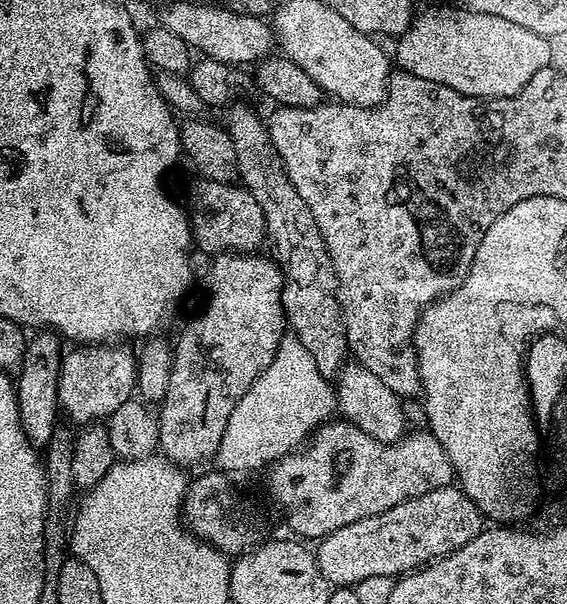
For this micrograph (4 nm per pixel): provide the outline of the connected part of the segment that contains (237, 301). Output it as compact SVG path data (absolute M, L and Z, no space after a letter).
M220 254L208 268L208 301L204 304L204 312L200 312L180 332L180 337L174 340L174 355L172 357L172 369L170 370L170 386L166 390L166 398L159 405L160 418L160 443L159 451L167 459L177 466L189 466L188 464L200 464L203 460L211 461L216 455L218 446L222 442L222 434L226 434L226 422L234 414L234 406L250 390L250 386L263 374L266 366L274 362L278 346L286 335L286 321L284 319L284 307L282 306L282 290L284 289L284 275L280 273L280 266L275 259L264 257L264 254Z

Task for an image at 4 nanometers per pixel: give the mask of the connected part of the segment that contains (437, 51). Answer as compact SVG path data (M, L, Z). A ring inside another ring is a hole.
M432 8L415 17L412 25L399 37L394 52L401 69L410 74L418 74L418 78L426 78L426 82L434 82L442 86L450 86L450 90L458 90L467 96L495 98L513 96L538 74L538 70L551 65L551 48L549 37L534 34L534 30L526 30L526 26L518 26L514 22L506 22L506 18L498 18L494 14L478 14L467 8Z

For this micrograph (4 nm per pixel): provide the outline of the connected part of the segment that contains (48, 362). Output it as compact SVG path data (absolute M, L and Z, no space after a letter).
M40 330L29 339L26 346L26 358L22 362L18 375L14 380L16 401L20 425L26 438L33 446L43 446L50 442L50 434L57 427L60 399L58 398L58 374L62 359L62 340L51 330Z

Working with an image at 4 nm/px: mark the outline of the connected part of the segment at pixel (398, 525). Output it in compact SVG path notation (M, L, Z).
M449 486L430 490L430 494L415 496L413 500L402 502L390 510L382 510L382 514L374 514L362 518L358 522L350 522L350 526L342 526L342 530L334 530L329 536L323 537L315 545L314 551L318 570L333 586L355 586L366 578L390 576L399 578L414 572L425 564L449 556L454 550L466 546L470 538L478 538L478 534L486 527L486 517L478 510L476 503L468 497L459 486Z

